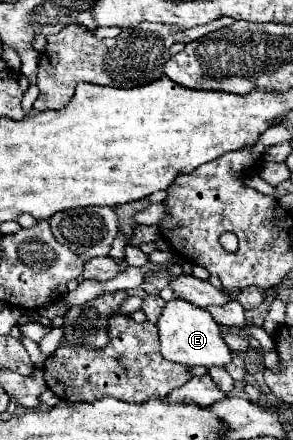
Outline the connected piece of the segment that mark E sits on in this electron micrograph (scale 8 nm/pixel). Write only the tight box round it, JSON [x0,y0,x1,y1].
[157,298,233,368]

